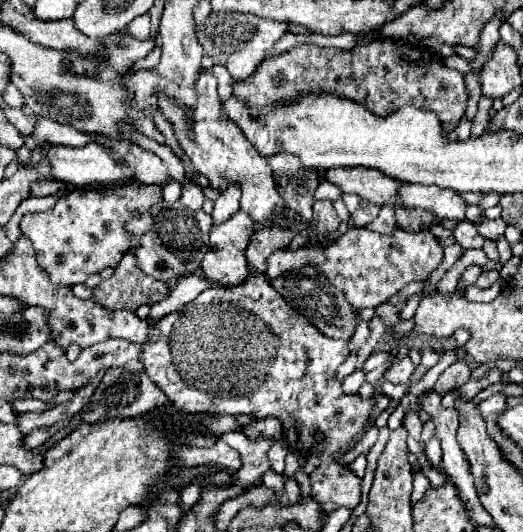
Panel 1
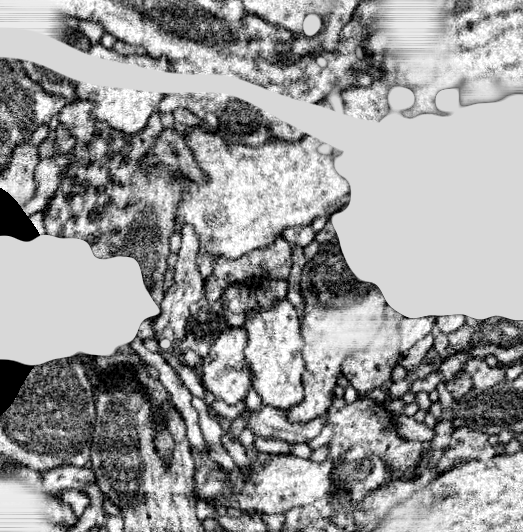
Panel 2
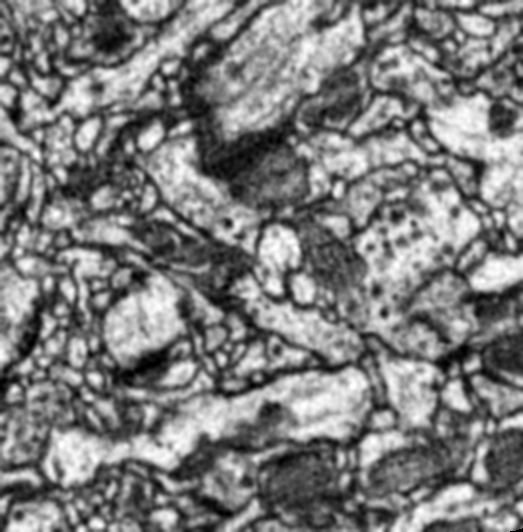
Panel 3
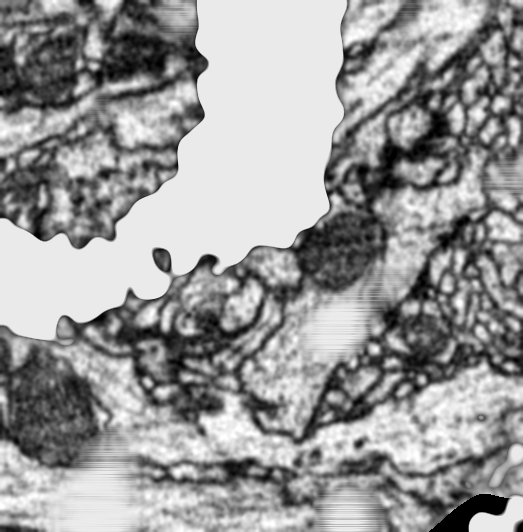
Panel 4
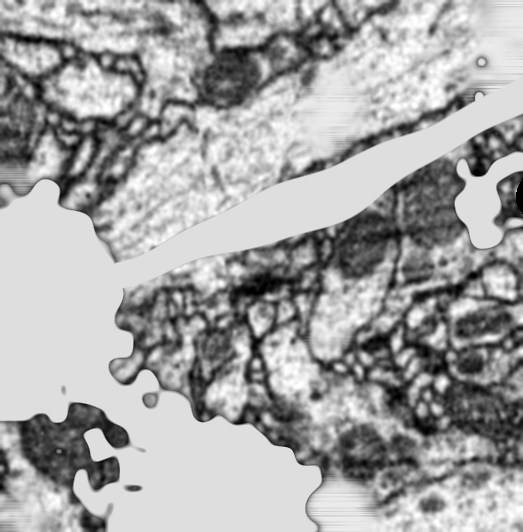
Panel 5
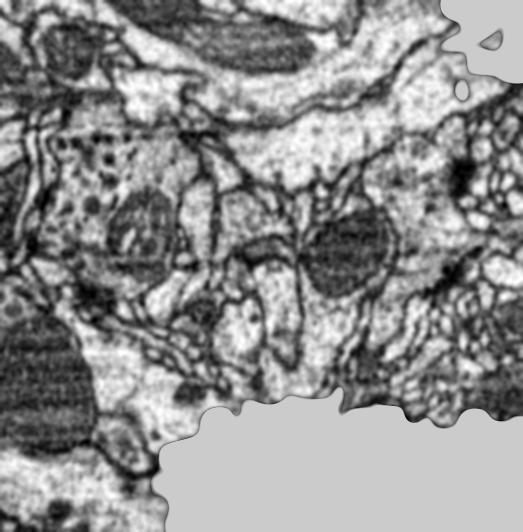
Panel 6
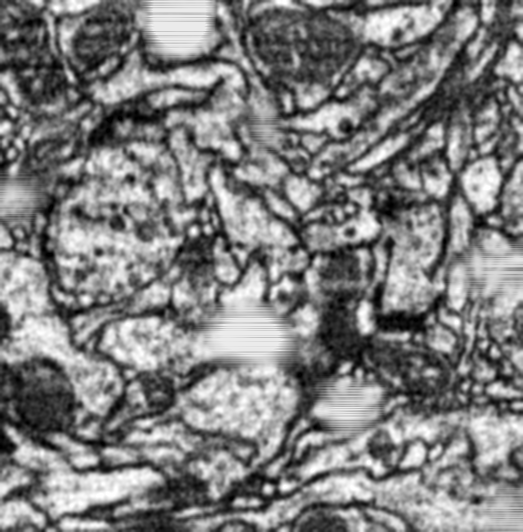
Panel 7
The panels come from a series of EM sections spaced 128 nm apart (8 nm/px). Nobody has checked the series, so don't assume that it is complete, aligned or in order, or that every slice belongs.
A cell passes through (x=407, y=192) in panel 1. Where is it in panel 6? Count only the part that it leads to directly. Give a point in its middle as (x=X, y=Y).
(x=243, y=219)

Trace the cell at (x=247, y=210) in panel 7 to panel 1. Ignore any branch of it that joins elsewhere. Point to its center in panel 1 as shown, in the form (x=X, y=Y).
(x=220, y=152)

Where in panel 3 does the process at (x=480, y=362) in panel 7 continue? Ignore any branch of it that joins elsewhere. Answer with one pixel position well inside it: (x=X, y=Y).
(x=25, y=237)

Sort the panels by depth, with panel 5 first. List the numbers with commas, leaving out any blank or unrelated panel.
5, 2, 6, 4, 7, 3, 1

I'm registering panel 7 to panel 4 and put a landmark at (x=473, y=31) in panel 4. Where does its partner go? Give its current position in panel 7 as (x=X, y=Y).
(x=497, y=55)

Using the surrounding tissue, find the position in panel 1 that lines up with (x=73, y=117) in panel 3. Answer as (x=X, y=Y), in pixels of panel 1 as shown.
(x=377, y=466)

